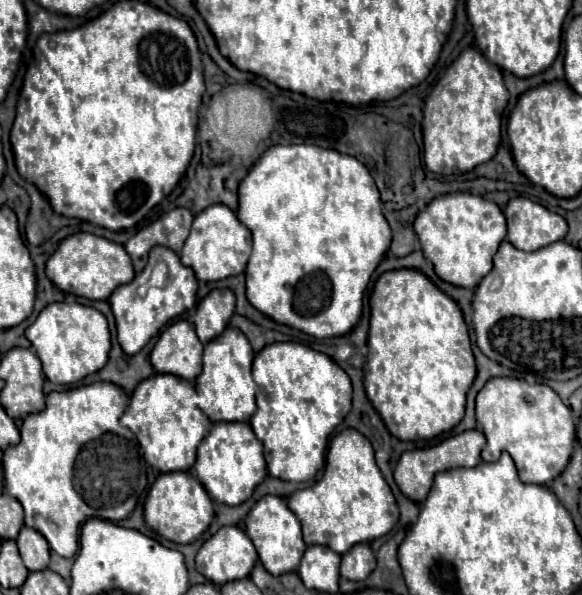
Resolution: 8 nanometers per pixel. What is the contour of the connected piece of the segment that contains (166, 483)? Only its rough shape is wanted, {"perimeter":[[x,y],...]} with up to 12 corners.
{"perimeter":[[190,472],[160,474],[144,504],[146,524],[178,544],[214,516]]}

